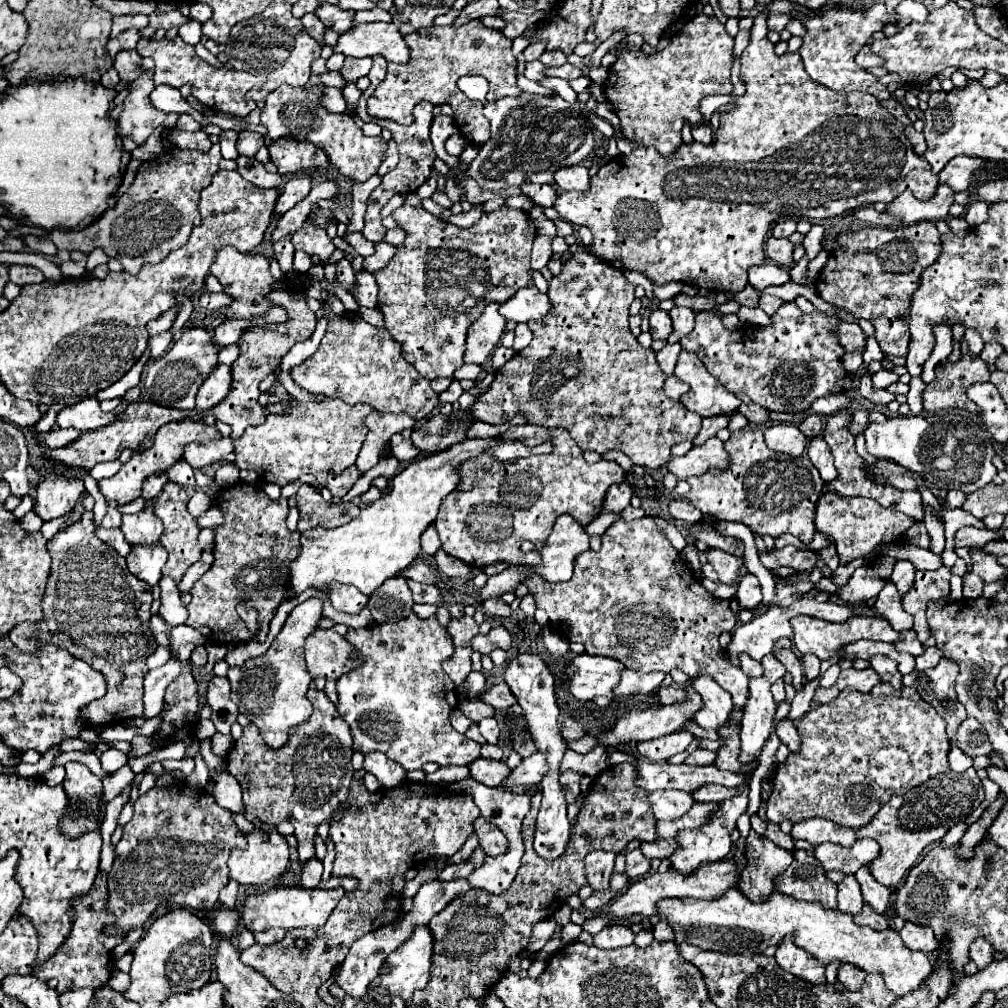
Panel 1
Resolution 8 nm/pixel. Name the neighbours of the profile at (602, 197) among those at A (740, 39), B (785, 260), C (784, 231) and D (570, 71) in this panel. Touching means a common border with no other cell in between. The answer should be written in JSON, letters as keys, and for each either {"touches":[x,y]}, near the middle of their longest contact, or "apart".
{"A":{"touches":[747,46]},"B":{"touches":[764,246]},"C":{"touches":[780,219]},"D":"apart"}

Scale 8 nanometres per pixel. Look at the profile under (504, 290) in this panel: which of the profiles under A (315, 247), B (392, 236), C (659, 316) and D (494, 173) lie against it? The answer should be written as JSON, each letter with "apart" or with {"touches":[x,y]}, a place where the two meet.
{"A":"apart","B":{"touches":[404,237]},"C":"apart","D":"apart"}

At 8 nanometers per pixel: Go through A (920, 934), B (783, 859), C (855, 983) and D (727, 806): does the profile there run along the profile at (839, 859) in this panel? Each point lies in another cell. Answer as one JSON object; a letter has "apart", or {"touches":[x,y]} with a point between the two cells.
{"A":"apart","B":"apart","C":"apart","D":"apart"}

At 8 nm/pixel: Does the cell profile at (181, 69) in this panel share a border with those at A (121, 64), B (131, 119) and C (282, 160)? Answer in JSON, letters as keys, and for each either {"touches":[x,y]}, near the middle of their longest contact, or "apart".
{"A":{"touches":[138,53]},"B":{"touches":[152,78]},"C":"apart"}

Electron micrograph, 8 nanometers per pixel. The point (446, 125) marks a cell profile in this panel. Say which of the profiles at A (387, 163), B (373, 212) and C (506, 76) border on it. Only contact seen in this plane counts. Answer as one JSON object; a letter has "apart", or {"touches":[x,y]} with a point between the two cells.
{"A":"apart","B":{"touches":[430,138]},"C":{"touches":[456,124]}}

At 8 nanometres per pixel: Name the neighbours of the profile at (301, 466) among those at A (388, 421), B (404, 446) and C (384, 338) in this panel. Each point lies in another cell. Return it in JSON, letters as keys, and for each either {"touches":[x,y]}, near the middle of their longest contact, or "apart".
{"A":{"touches":[365,436]},"B":"apart","C":{"touches":[349,404]}}

